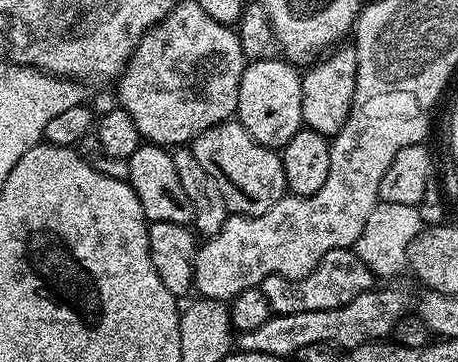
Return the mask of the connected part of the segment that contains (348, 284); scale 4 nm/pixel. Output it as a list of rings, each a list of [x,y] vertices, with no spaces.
[[[348,247],[334,249],[326,253],[317,263],[317,267],[313,267],[313,271],[309,271],[309,275],[304,277],[269,275],[257,288],[265,295],[272,314],[296,313],[297,311],[329,311],[333,307],[345,307],[345,303],[353,303],[353,299],[357,299],[357,295],[372,289],[376,281],[375,274],[371,272],[369,267],[365,267],[365,263],[361,263],[361,259],[355,254],[354,248]]]

